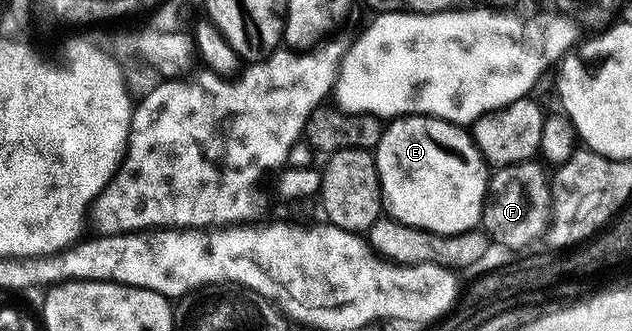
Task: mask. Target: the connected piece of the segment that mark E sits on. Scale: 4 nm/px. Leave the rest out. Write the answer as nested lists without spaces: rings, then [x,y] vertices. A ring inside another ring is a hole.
[[[400,117],[383,128],[382,138],[373,154],[382,188],[382,204],[394,220],[440,235],[467,233],[469,229],[481,226],[488,166],[482,152],[474,146],[473,136],[463,126],[439,117]]]

